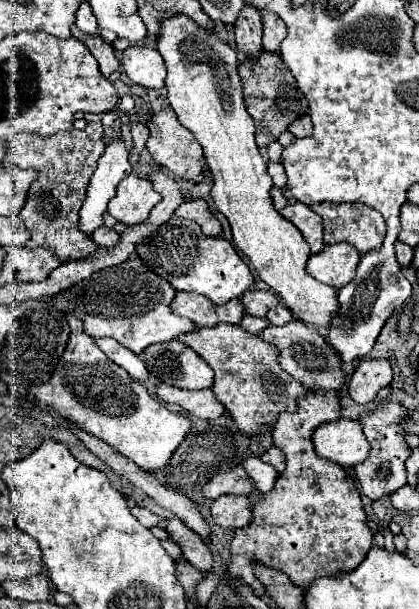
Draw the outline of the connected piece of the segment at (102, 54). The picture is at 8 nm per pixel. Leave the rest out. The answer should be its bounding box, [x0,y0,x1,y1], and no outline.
[72,26,120,76]

